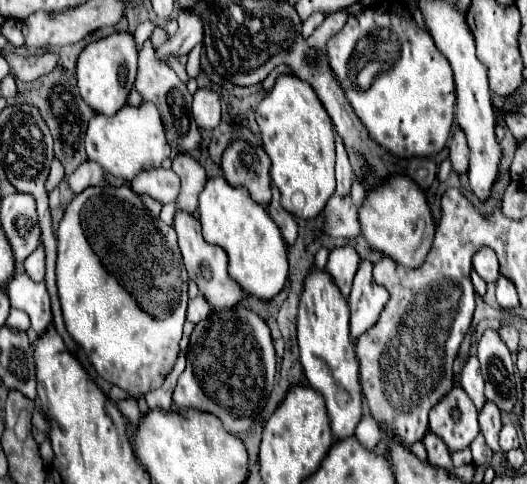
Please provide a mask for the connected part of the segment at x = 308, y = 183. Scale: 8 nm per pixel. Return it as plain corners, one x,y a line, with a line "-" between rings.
283,74
255,116
263,148
271,158
271,180
281,190
281,206
299,218
315,218
335,194
335,132
327,110
307,82
295,74

